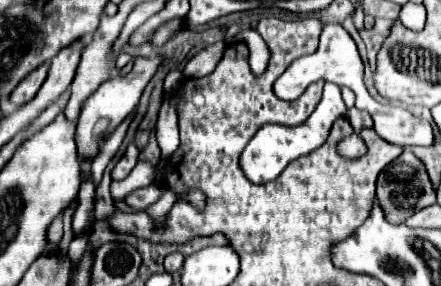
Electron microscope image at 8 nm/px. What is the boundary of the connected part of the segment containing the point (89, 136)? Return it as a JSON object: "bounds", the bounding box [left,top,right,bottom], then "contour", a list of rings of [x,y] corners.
{"bounds":[76,56,162,162],"contour":[[[138,56],[134,60],[130,74],[114,76],[114,78],[102,82],[98,86],[98,90],[94,90],[84,100],[78,122],[76,122],[76,150],[78,150],[82,162],[92,162],[100,154],[100,148],[102,148],[102,142],[106,140],[106,136],[112,134],[126,120],[126,116],[136,108],[144,86],[152,78],[152,74],[156,72],[160,62],[162,62],[162,58],[140,58]]]}

